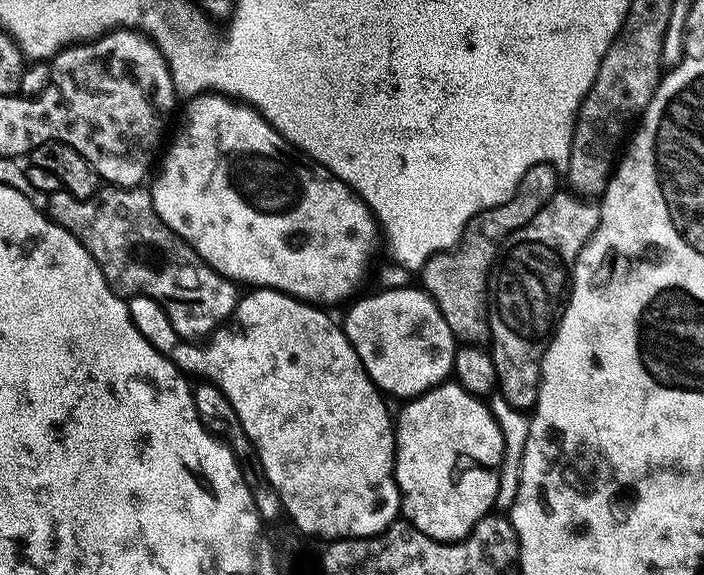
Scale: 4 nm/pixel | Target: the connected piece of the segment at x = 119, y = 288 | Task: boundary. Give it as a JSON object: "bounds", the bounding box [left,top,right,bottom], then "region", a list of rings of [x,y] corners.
{"bounds":[46,186,237,342],"region":[[[104,186],[83,200],[61,190],[49,195],[46,212],[55,224],[78,238],[94,262],[98,262],[113,292],[125,298],[154,300],[163,311],[165,308],[181,341],[196,342],[207,337],[236,309],[237,285],[218,275],[183,238],[162,222],[158,210],[154,210],[151,191],[140,186]]]}

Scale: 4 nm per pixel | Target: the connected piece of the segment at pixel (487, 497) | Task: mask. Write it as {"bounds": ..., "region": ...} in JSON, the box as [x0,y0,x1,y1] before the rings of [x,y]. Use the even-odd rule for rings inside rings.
{"bounds":[395,382,504,544],"region":[[[445,382],[420,396],[411,397],[395,417],[396,485],[400,487],[400,506],[403,519],[422,530],[432,540],[454,544],[467,540],[474,526],[493,511],[500,463],[504,457],[502,430],[492,416],[492,409],[481,397],[462,390],[455,382]]]}

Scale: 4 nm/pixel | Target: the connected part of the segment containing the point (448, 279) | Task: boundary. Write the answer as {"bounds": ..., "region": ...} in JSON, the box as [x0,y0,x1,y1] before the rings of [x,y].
{"bounds":[422,163,558,346],"region":[[[551,163],[535,164],[522,174],[522,182],[516,193],[506,202],[485,212],[479,212],[466,229],[467,235],[459,244],[444,252],[435,252],[423,266],[422,287],[431,300],[442,310],[446,326],[464,346],[484,346],[492,339],[488,313],[490,311],[490,269],[498,259],[498,246],[503,245],[507,236],[514,230],[526,226],[538,210],[558,191],[557,169]]]}

